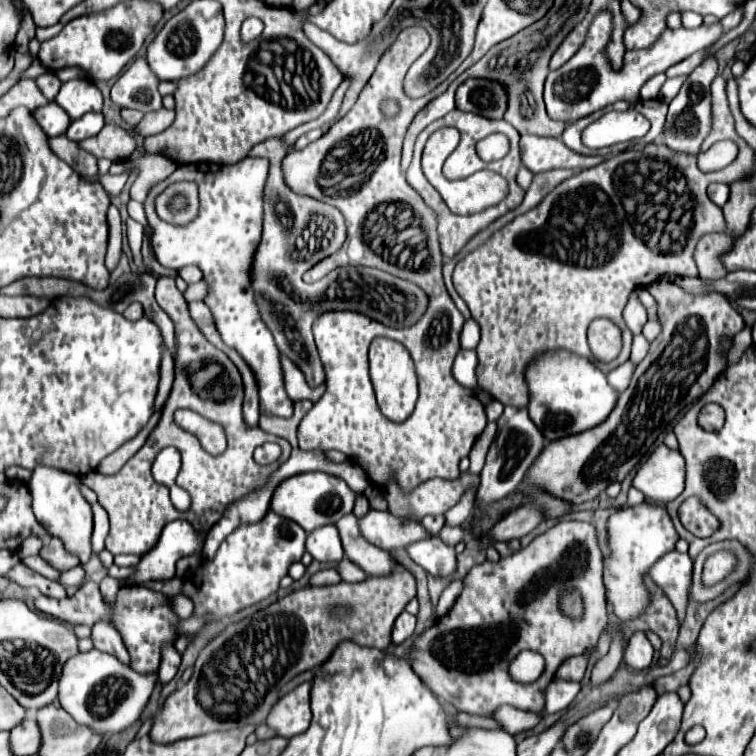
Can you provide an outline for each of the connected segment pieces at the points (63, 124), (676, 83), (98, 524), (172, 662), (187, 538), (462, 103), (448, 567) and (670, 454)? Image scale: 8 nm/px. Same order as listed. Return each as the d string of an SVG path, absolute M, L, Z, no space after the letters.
M55 101L47 103L45 107L39 107L33 111L33 117L37 119L37 123L41 125L41 129L49 135L49 137L59 137L67 131L67 127L71 125L71 119L67 115L67 111L63 111L63 107L59 107Z
M675 77L675 79L667 79L665 81L665 85L661 87L661 95L659 95L659 99L661 99L661 103L671 103L671 99L679 93L679 87L683 85L683 81L685 81L685 77Z
M93 503L91 509L93 519L95 519L95 527L93 527L91 537L91 547L93 552L98 554L105 548L105 539L109 533L110 523L109 517L107 517L107 511L105 511L99 503Z
M163 645L163 653L161 653L161 667L159 667L159 681L161 683L169 683L181 663L181 655L173 649L173 645Z
M177 519L165 525L159 543L155 545L155 549L143 555L135 573L129 579L133 583L169 581L175 577L175 563L181 557L199 553L201 547L203 547L203 541L199 535L195 535L193 527L187 521Z
M467 79L457 89L457 109L483 115L487 119L501 119L507 109L505 89L489 79Z
M429 537L407 547L411 559L421 565L429 575L449 577L457 569L455 549L445 545L439 537Z
M659 445L633 477L635 489L655 503L669 503L679 497L685 483L685 459L679 451Z

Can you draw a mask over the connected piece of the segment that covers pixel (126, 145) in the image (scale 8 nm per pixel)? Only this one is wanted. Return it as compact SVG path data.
M105 125L95 137L89 137L79 145L99 159L119 161L128 158L136 150L136 139L134 134L121 127L113 129L113 125Z

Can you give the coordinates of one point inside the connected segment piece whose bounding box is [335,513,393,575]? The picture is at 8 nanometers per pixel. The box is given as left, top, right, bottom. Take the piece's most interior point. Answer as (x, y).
(371, 559)

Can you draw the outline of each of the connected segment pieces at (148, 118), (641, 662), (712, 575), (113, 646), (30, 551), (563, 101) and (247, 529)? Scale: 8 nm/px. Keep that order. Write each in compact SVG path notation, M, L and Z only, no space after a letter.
M161 107L159 111L149 111L143 115L141 123L137 123L133 127L133 131L141 137L147 137L147 135L157 135L161 131L165 131L175 119L175 111L169 111L165 107Z
M635 631L631 635L631 639L627 641L627 647L625 647L625 663L627 667L631 669L647 669L651 663L653 663L653 647L649 643L649 639L645 637L643 631Z
M719 551L715 555L711 555L705 561L705 571L703 571L703 581L707 585L713 585L717 581L721 581L725 575L729 575L729 571L735 567L735 557L727 551Z
M109 623L95 625L91 631L91 641L93 641L95 649L107 651L129 665L129 655L127 655L127 649L123 647L123 639L119 639L117 631Z
M27 537L27 541L23 541L21 547L19 547L19 557L23 559L23 557L29 557L29 555L37 555L39 547L41 547L39 537Z
M601 11L593 25L589 27L587 39L583 43L583 47L577 51L577 55L573 55L573 59L569 59L563 67L555 69L549 73L547 81L545 81L545 105L547 105L547 113L551 119L555 121L563 121L563 123L575 123L581 117L587 117L615 101L627 101L629 105L635 105L639 99L639 89L643 87L643 83L647 79L651 79L657 73L667 71L671 65L687 59L689 55L693 55L695 51L701 51L703 47L715 43L721 35L721 25L713 25L713 27L697 27L697 29L667 29L663 31L657 41L647 47L647 49L633 49L633 51L625 51L625 59L623 59L623 67L619 71L613 71L603 49L609 41L611 35L611 15L607 11Z
M269 511L255 525L241 525L219 547L215 559L185 577L185 595L195 603L195 615L209 613L213 619L233 615L279 589L287 567L301 561L307 533L293 521Z

